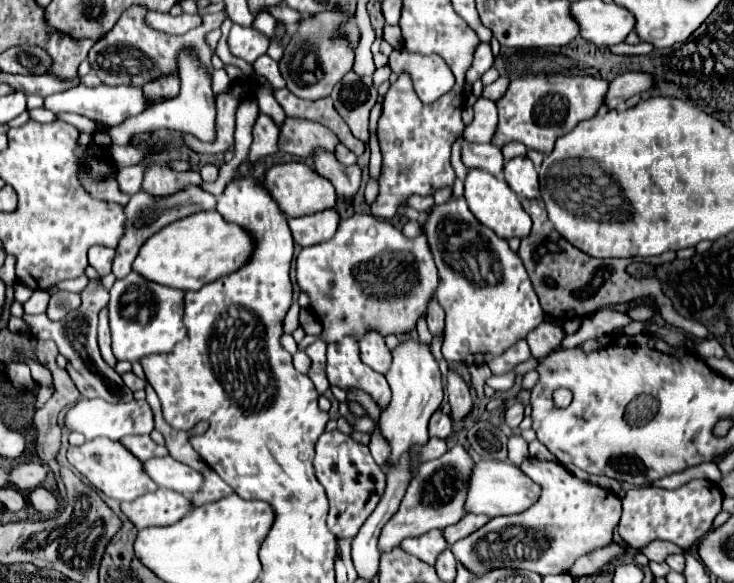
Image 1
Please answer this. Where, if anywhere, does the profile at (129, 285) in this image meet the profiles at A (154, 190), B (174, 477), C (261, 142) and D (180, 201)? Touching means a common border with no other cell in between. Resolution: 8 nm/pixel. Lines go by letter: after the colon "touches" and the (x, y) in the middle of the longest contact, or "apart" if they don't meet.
A: apart
B: apart
C: apart
D: touches (125, 276)

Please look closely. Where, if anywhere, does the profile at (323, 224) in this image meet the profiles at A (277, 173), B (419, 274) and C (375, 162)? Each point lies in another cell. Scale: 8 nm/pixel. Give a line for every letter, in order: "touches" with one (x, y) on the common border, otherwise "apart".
A: touches (311, 214)
B: touches (325, 240)
C: apart

